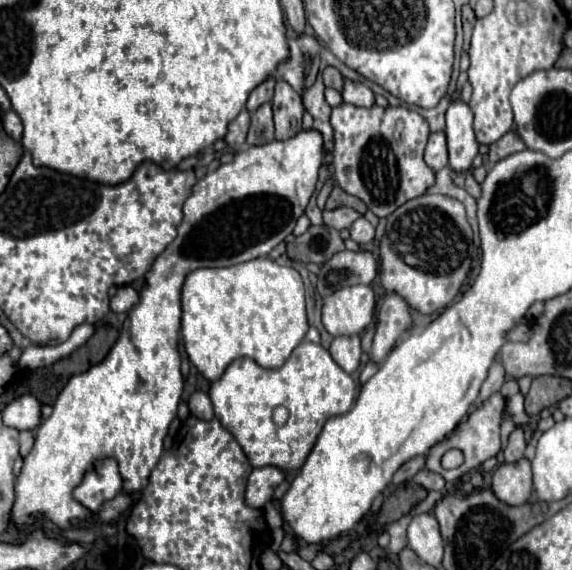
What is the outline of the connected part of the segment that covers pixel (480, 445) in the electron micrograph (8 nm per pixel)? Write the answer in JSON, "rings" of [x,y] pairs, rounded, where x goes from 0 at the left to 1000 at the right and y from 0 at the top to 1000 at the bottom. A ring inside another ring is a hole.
{"rings":[[[876,689],[858,693],[851,704],[841,707],[841,714],[837,714],[834,721],[827,721],[827,725],[820,728],[816,739],[802,742],[778,770],[771,770],[767,777],[760,777],[760,781],[747,791],[747,798],[743,798],[743,819],[740,819],[740,823],[757,826],[757,830],[767,830],[778,844],[799,844],[799,840],[806,840],[809,833],[816,833],[820,826],[837,823],[848,805],[855,805],[855,802],[862,802],[862,798],[872,795],[872,763],[876,763],[879,725],[883,725],[883,700],[879,700],[879,693],[876,693]],[[792,784],[799,784],[799,788],[809,791],[813,812],[809,812],[806,819],[799,819],[799,823],[778,826],[778,823],[771,819],[771,802],[774,802],[778,791],[785,791],[785,788],[792,788]]]}

